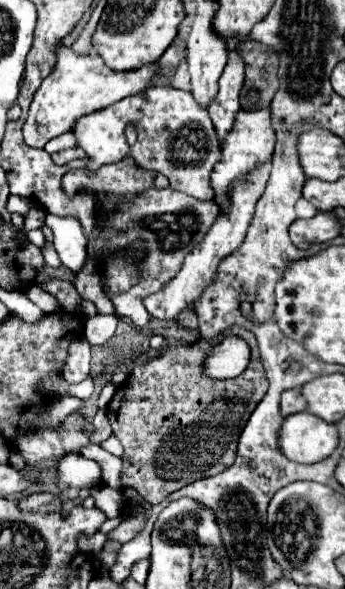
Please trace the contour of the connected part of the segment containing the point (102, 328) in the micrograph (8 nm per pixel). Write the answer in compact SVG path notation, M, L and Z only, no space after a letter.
M96 314L92 318L86 320L86 326L84 326L84 336L86 340L92 344L92 346L102 346L104 342L108 342L116 330L116 322L118 318L112 314L112 316L102 316L102 314Z

